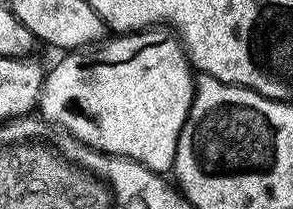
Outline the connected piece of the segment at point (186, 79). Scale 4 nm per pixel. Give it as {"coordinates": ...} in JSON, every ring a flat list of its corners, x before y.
{"coordinates":[[168,28,124,32,110,38,91,48,65,53,61,57,64,59,45,73,38,103,39,117,69,130,82,140,82,144,101,150,103,154,118,154,121,158,141,162,158,175,167,175,176,165,178,140,188,119,194,93,194,70,184,44]]}

